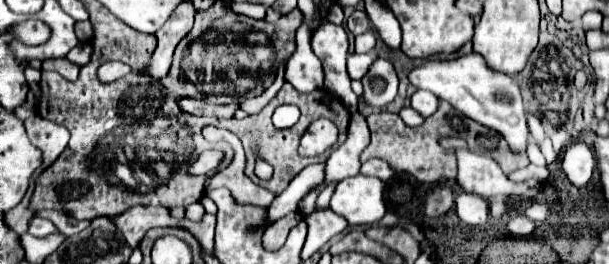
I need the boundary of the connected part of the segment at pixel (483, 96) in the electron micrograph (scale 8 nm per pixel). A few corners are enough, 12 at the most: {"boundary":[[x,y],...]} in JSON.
{"boundary":[[480,53],[430,59],[408,79],[526,149],[520,85]]}

